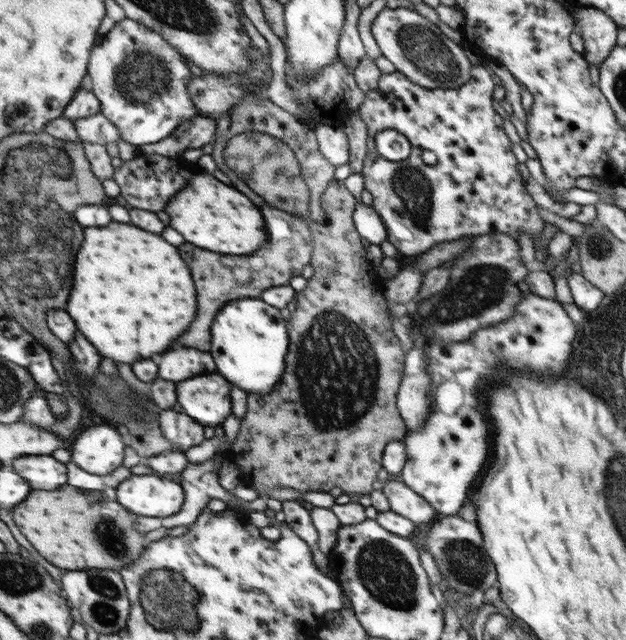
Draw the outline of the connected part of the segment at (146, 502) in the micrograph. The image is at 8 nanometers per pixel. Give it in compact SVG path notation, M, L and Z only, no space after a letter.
M132 475L120 484L118 500L136 515L167 519L183 510L185 490L181 483L160 477L160 475Z

